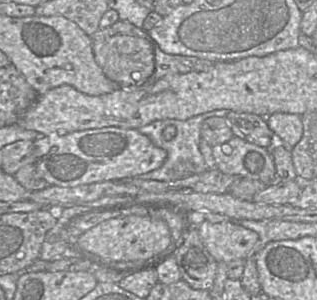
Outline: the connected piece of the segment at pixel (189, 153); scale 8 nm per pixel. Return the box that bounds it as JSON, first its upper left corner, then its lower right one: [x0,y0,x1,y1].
[137,109,229,181]

